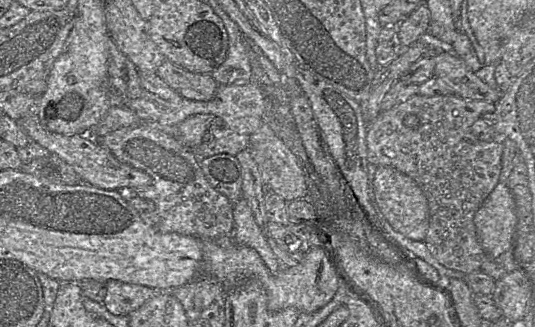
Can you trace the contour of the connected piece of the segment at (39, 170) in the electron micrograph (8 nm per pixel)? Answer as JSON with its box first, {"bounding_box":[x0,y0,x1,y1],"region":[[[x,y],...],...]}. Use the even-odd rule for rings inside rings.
{"bounding_box":[21,152,82,185],"region":[[[51,152],[47,156],[22,165],[21,170],[55,183],[76,185],[82,182],[79,175],[69,164],[57,154]]]}

